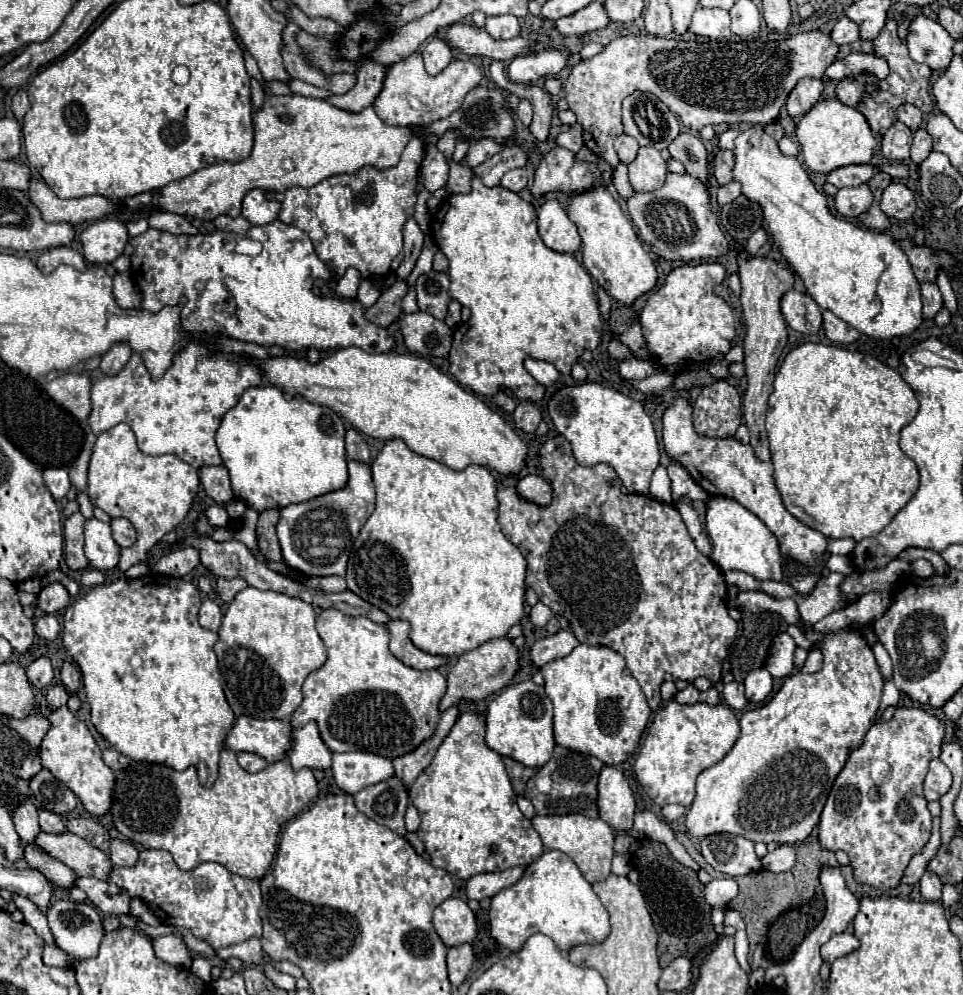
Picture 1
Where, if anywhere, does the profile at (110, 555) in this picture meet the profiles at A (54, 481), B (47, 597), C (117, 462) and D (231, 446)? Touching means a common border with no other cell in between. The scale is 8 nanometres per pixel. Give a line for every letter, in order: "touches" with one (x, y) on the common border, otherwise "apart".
A: apart
B: apart
C: touches (119, 558)
D: apart

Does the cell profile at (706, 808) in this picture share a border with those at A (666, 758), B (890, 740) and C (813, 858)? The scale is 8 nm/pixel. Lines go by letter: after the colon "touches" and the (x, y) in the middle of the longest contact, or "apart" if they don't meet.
A: touches (714, 764)
B: touches (841, 770)
C: touches (805, 839)

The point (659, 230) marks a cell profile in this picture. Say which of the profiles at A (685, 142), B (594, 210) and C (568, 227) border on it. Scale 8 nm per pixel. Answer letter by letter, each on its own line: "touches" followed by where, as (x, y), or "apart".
A: touches (697, 179)
B: touches (638, 236)
C: apart

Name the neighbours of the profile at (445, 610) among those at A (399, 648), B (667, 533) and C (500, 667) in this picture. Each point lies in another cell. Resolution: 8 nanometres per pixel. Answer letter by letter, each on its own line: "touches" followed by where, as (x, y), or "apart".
A: touches (417, 646)
B: touches (507, 537)
C: touches (475, 648)

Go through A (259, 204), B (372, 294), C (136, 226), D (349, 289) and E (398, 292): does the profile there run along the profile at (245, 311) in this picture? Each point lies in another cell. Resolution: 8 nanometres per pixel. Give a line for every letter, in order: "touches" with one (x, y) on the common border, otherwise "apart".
A: touches (265, 224)
B: touches (360, 303)
C: touches (139, 234)
D: touches (346, 298)
E: touches (371, 322)

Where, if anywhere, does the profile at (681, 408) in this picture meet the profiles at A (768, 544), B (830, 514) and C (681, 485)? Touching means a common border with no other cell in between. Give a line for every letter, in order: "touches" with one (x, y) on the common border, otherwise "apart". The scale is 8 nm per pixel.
A: touches (755, 516)
B: touches (787, 509)
C: touches (691, 476)

